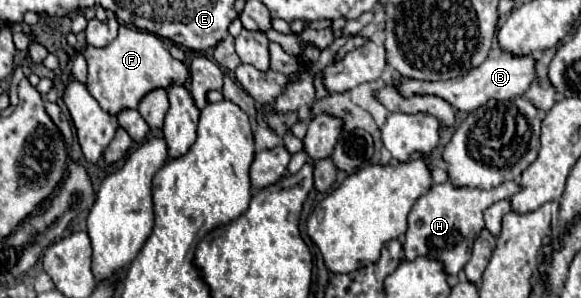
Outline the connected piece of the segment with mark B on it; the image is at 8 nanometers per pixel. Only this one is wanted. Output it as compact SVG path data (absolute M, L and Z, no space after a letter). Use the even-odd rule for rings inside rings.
M499 53L497 57L489 57L479 67L467 71L463 77L455 77L455 79L449 79L449 81L403 79L395 85L395 89L403 97L435 95L435 97L441 97L447 103L451 103L455 109L471 113L473 109L485 105L485 101L489 101L489 99L499 99L501 101L501 99L511 99L511 97L523 95L529 89L533 79L535 79L535 61L529 55L515 59L515 57L509 57L509 53Z

